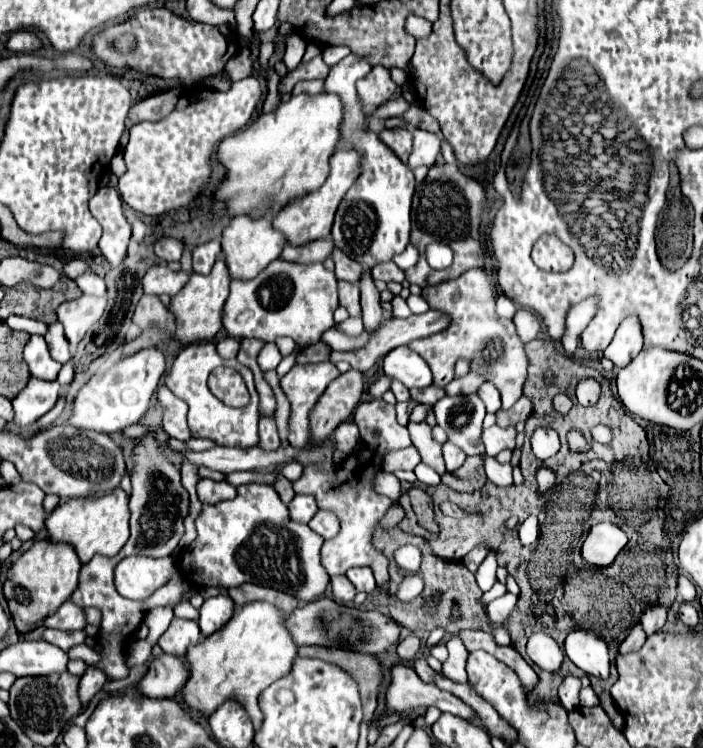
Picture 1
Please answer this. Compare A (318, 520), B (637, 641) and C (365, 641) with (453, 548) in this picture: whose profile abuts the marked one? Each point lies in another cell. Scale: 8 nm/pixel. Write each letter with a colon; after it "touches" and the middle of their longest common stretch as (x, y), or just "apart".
A: apart
B: touches (627, 633)
C: touches (394, 619)

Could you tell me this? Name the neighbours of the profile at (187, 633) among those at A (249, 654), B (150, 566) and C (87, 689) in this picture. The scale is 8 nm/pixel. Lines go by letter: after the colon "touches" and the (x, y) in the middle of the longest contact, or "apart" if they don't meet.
A: touches (194, 645)
B: apart
C: apart

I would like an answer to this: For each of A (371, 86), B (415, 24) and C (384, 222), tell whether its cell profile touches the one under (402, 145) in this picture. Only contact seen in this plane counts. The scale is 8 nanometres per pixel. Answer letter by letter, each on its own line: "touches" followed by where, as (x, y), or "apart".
A: apart
B: apart
C: touches (390, 148)

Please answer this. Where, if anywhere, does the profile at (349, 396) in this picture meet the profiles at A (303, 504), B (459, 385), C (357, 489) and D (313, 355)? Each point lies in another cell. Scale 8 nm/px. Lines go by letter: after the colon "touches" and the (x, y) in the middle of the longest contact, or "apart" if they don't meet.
A: apart
B: apart
C: touches (356, 407)
D: apart

